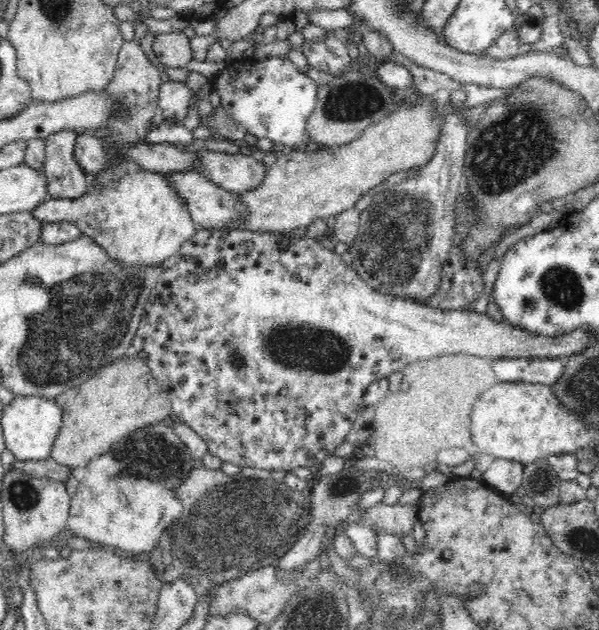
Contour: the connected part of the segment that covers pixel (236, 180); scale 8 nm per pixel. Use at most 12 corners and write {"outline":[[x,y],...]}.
{"outline":[[193,152],[195,171],[236,193],[263,181],[267,166],[250,155]]}

